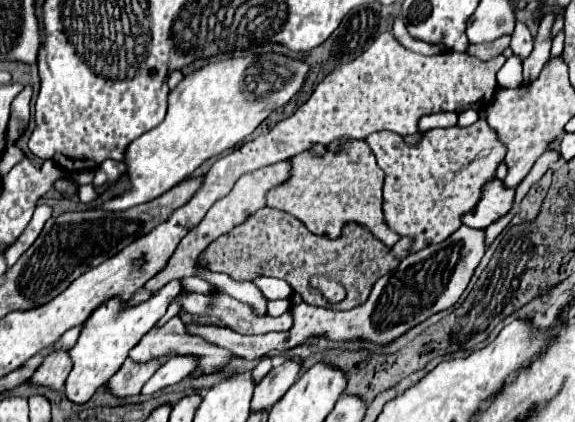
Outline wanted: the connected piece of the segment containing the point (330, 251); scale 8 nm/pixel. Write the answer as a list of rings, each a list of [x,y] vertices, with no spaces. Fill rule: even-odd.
[[[264,207],[256,211],[248,221],[232,229],[230,233],[218,237],[208,249],[200,255],[200,265],[206,265],[210,271],[222,271],[232,275],[234,279],[248,279],[252,281],[256,275],[278,277],[290,283],[292,291],[302,295],[302,299],[316,307],[338,307],[338,309],[352,309],[364,303],[374,287],[374,283],[386,275],[388,271],[396,269],[400,259],[408,255],[408,239],[400,239],[392,249],[388,249],[380,239],[376,239],[364,225],[348,223],[342,229],[338,239],[314,235],[302,225],[296,217],[276,211],[272,207]],[[314,275],[322,275],[328,279],[338,281],[346,289],[346,299],[342,303],[330,303],[318,289],[310,285]]]

